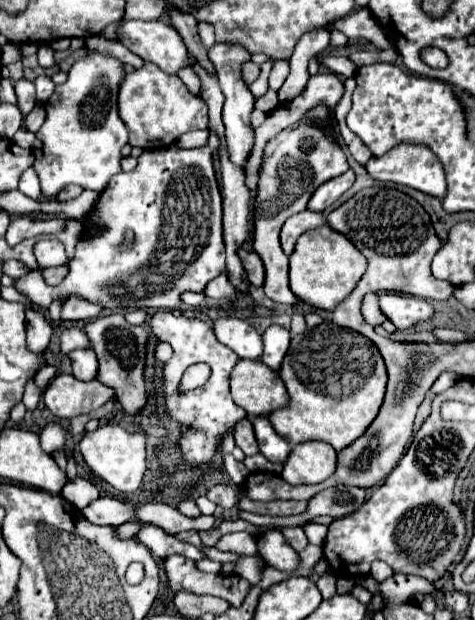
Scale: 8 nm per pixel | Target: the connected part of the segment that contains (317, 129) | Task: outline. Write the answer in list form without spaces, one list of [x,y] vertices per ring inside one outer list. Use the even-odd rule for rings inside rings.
[[[324,105],[312,107],[298,125],[292,125],[272,137],[264,147],[264,159],[262,169],[258,173],[258,189],[254,197],[254,231],[252,231],[252,249],[260,255],[266,267],[266,281],[264,281],[264,293],[276,303],[284,305],[298,305],[298,299],[294,297],[290,285],[288,285],[288,257],[280,247],[280,227],[284,221],[306,209],[308,199],[312,193],[326,183],[328,179],[334,179],[348,171],[348,161],[340,145],[330,139],[328,135],[330,119],[328,109]]]

